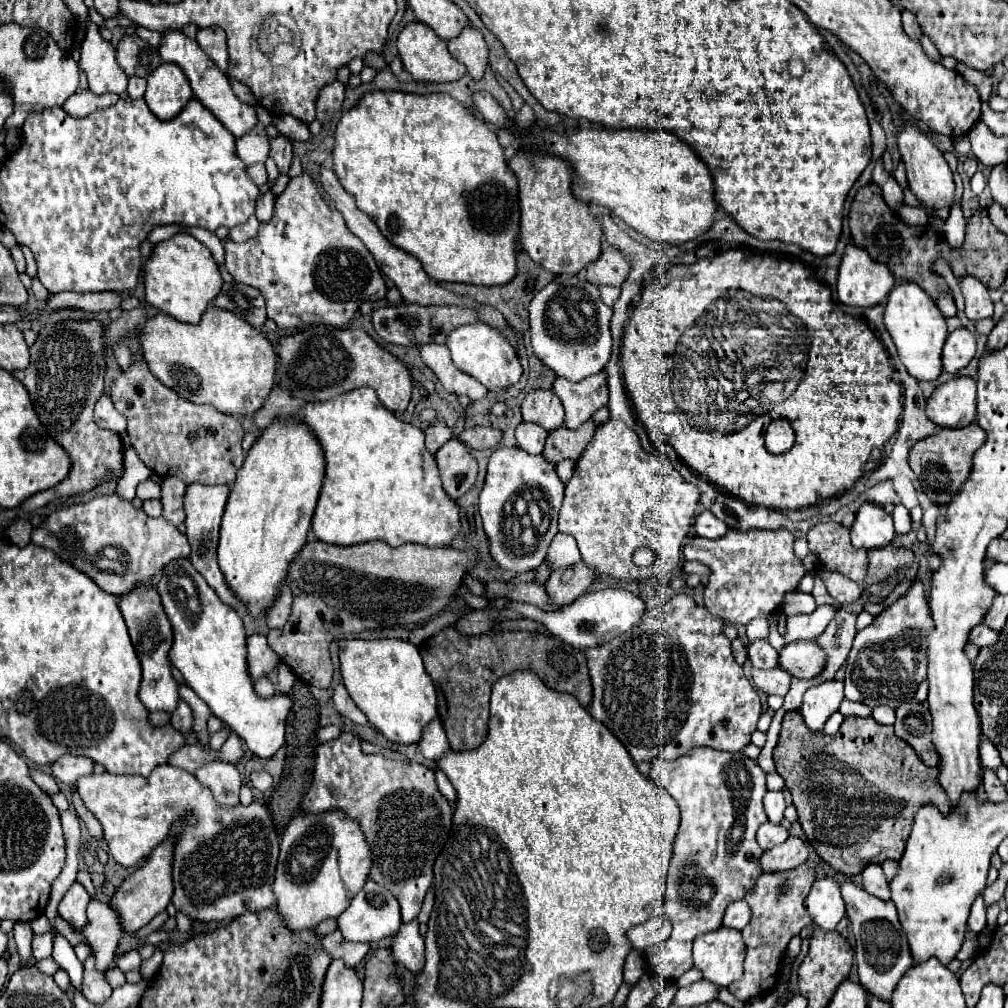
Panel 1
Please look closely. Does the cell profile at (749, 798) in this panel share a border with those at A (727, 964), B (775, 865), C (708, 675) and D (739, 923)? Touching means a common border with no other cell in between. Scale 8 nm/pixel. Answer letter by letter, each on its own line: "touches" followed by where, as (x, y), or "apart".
A: touches (699, 935)
B: touches (759, 862)
C: touches (694, 748)
D: touches (727, 907)

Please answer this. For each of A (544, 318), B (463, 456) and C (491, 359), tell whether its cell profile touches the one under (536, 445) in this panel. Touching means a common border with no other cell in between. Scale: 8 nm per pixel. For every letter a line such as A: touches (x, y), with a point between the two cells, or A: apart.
A: apart
B: apart
C: apart

